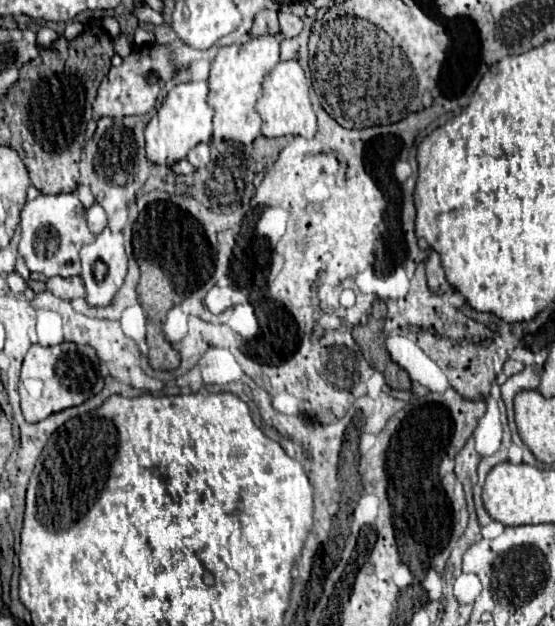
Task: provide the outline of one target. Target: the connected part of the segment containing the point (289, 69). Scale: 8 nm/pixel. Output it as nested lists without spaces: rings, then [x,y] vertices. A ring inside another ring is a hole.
[[[297,60],[279,62],[271,74],[265,78],[263,94],[255,104],[261,120],[263,120],[263,136],[279,138],[279,136],[303,136],[311,138],[317,132],[317,118],[309,100],[309,86],[305,80],[305,72]]]

